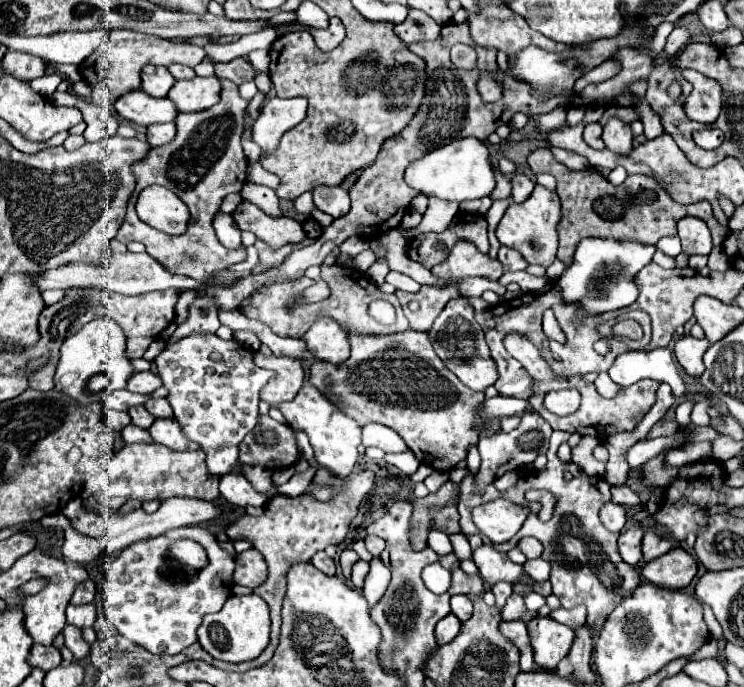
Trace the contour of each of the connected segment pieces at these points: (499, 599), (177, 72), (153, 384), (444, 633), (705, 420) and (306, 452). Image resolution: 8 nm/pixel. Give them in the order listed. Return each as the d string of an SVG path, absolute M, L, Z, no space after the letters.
M498 582L492 586L492 592L496 596L496 608L502 608L506 604L506 598L512 594L512 584L506 584L506 582Z
M172 64L168 70L172 72L172 76L174 76L176 80L184 80L184 78L194 78L194 76L196 76L192 68L182 66L182 64Z
M136 372L136 374L132 374L132 378L128 378L126 388L130 392L146 394L146 392L154 392L160 386L162 386L162 380L154 372Z
M448 614L444 620L436 624L436 642L448 644L458 636L458 632L460 632L460 620L454 614Z
M700 398L692 410L692 424L700 424L706 426L710 424L710 416L708 416L708 408L712 408L712 400L710 398Z
M294 430L294 436L296 436L296 444L298 444L298 450L300 450L300 456L304 460L308 460L308 464L314 464L314 460L312 460L314 452L312 452L312 446L308 442L308 436L304 432L300 432L300 430Z

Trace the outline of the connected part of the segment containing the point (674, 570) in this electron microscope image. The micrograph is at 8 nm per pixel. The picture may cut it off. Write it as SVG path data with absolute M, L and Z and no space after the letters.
M680 546L672 548L664 556L650 560L642 568L642 576L660 588L680 590L686 588L698 572L696 560Z

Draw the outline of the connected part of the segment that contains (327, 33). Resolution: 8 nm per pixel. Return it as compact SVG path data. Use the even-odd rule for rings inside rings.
M330 18L330 26L326 30L310 30L310 32L316 40L316 46L324 52L334 50L344 40L344 26L338 18Z

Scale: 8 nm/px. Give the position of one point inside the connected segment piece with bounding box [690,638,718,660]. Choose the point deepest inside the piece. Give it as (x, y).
(710, 650)

